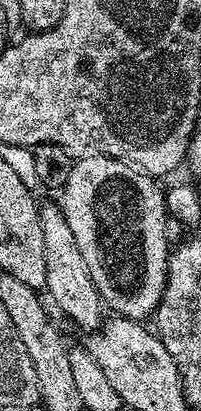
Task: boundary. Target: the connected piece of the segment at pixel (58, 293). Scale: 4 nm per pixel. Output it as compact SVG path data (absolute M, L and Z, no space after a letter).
M57 207L51 208L51 213L43 212L41 219L44 231L44 263L46 264L45 292L50 292L51 299L72 320L79 321L82 325L96 324L97 326L103 320L104 302L98 291L96 277L90 274L88 257L82 254L76 245L76 238L71 228L68 227L64 215Z

